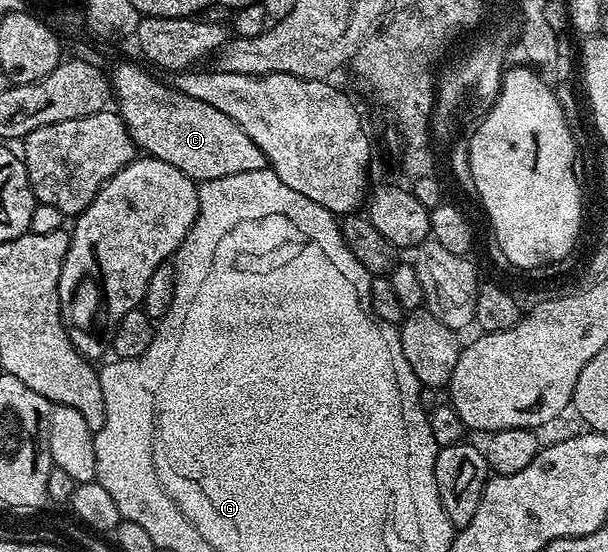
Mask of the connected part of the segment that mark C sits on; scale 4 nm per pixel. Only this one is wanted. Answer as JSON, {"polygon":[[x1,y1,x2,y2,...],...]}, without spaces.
{"polygon":[[118,63,110,70,110,81,115,109,126,124,137,147,149,158,166,160,166,164,174,164,174,168,186,172,186,176,190,176,193,182,203,184,210,180,218,180,222,176,254,172,268,166,262,148,258,148,258,144,254,144,254,140,250,140,250,136,246,136,246,132,242,132,242,128,238,128,238,124,234,124,230,116,226,116,226,112,218,112,218,108,210,108,210,104,162,84,155,73,147,74,138,63]]}

